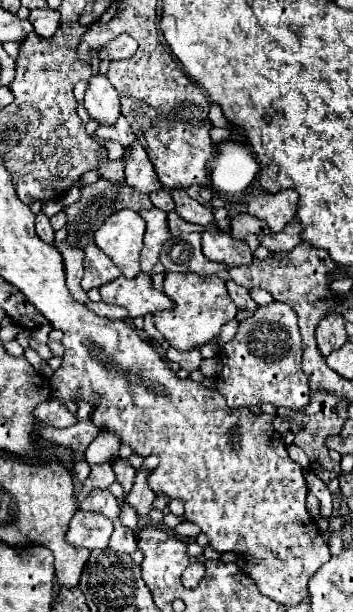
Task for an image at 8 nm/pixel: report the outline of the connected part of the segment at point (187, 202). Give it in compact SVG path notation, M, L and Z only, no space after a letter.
M172 190L172 198L176 202L176 214L190 222L190 224L198 224L198 226L208 226L214 222L214 216L212 216L212 210L202 206L198 200L190 198L186 194L186 190Z

